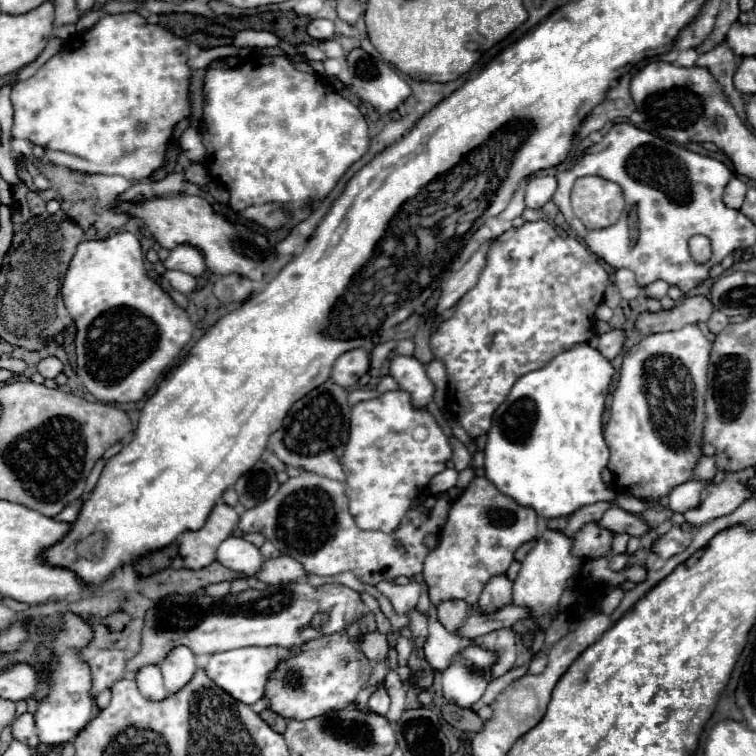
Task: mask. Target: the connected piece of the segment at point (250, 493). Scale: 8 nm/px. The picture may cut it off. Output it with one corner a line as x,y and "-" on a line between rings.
259,461
251,471
247,471
235,483
239,503
245,509
251,509
251,507
271,499
277,493
277,489
279,489
279,481
275,477
275,469
263,461

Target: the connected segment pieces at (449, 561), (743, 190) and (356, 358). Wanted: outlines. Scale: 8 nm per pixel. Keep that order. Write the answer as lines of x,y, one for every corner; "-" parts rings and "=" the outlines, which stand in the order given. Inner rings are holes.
475,477
469,483
469,487
461,493
461,497
457,501
453,501
449,519
439,533
439,545
433,551
429,551
429,555
425,559
423,577
429,585
431,603
439,605
441,601
447,601
447,599
463,599
465,603
475,605
479,601
479,595
481,595
481,589
485,587
485,583
493,575
505,573
513,561
515,549
535,537
537,537
537,513
531,507
519,505
513,497
503,495
485,477
=
731,179
729,185
725,187
725,195
723,195
723,201
725,205
733,207
733,209
741,209
743,201
745,201
745,195
747,195
747,185
741,181
741,179
=
353,349
349,353
343,353
335,365
331,379
341,387
355,387
357,381
369,371
369,355
365,349

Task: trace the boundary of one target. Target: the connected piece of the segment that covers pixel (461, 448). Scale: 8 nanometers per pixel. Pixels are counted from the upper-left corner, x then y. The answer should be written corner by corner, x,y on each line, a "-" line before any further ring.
451,437
449,443
451,443
451,447
453,447
453,463
455,463
455,469
461,471
461,469
469,467
469,463
471,463
471,455
469,455
467,447
465,447
459,439
455,439
455,437

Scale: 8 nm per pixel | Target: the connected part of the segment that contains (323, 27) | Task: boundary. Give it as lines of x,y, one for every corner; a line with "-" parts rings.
313,19
313,21
309,23
309,27
307,27
307,33
309,33
313,39
323,39
323,41
327,41
327,39
333,37
335,25
333,25
333,21
329,21
329,19

